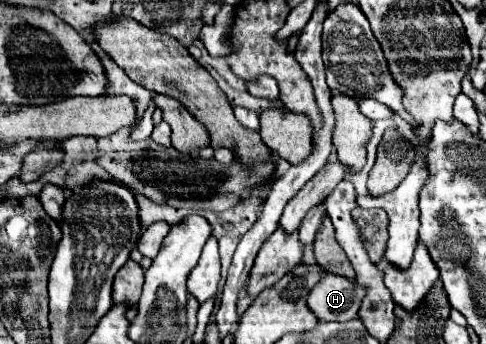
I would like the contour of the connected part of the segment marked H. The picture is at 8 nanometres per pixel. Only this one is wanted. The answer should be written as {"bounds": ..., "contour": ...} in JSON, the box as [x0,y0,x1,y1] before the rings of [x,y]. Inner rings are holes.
{"bounds":[308,273,366,321],"contour":[[[328,273],[310,291],[308,307],[320,321],[350,321],[358,317],[366,287],[354,279]]]}

